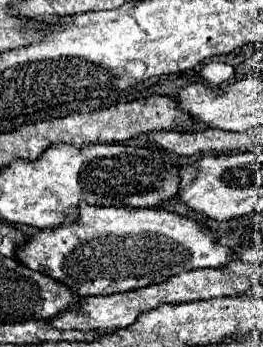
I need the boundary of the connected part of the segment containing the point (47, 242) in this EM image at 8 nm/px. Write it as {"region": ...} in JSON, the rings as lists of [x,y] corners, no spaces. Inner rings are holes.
{"region":[[[82,203],[78,221],[36,233],[24,247],[20,247],[16,259],[20,259],[22,263],[26,263],[26,267],[32,267],[34,271],[52,275],[52,279],[60,279],[60,283],[76,287],[80,295],[112,295],[148,287],[152,283],[164,283],[166,279],[182,271],[204,269],[204,267],[226,267],[238,257],[230,247],[220,245],[218,239],[220,237],[206,225],[198,225],[194,219],[182,217],[166,209],[92,207]]]}

